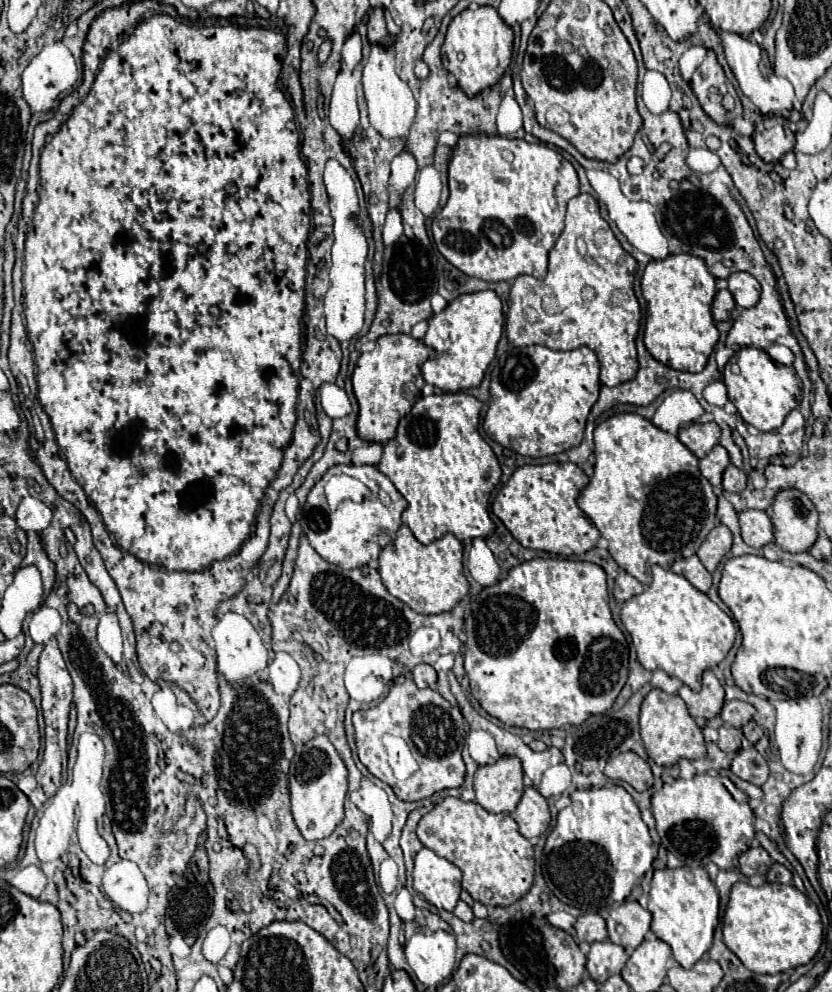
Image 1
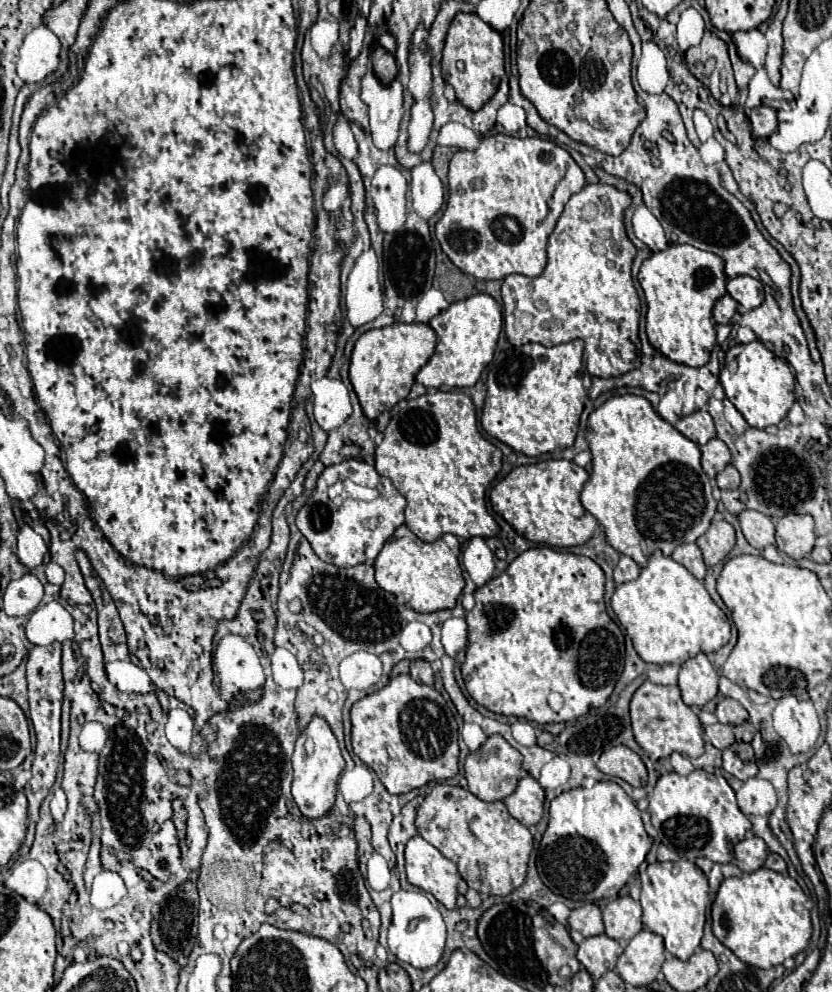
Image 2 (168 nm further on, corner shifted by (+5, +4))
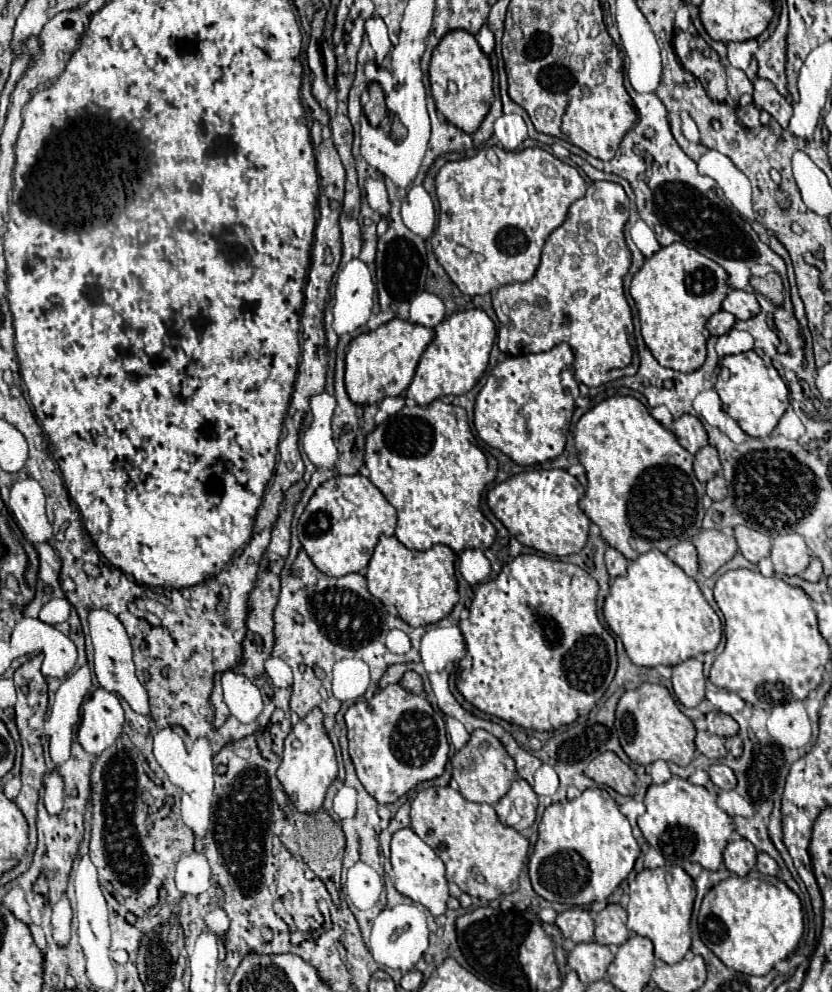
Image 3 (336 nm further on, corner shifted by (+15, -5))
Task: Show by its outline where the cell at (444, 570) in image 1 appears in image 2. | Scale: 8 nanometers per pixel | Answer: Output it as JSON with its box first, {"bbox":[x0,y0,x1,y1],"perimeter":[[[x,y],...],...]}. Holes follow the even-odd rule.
{"bbox":[375,524,465,612],"perimeter":[[[401,524],[375,558],[375,580],[385,592],[405,600],[405,604],[417,612],[453,608],[465,586],[459,568],[459,550],[459,540],[453,534],[445,534],[435,542],[423,542]]]}

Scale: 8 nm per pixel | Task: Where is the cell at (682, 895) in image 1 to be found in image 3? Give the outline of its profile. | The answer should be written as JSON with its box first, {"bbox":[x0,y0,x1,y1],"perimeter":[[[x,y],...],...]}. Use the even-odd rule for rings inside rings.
{"bbox":[627,865,695,965],"perimeter":[[[665,865],[657,869],[643,869],[641,873],[637,873],[633,891],[629,895],[627,927],[637,935],[651,939],[655,945],[655,955],[661,961],[673,965],[681,961],[691,947],[689,919],[691,919],[693,899],[695,899],[695,885],[683,867]]]}

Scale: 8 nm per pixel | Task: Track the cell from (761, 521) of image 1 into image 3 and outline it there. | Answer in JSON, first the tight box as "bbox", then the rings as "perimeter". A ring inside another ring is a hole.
{"bbox":[735,527,771,563],"perimeter":[[[735,527],[735,539],[737,539],[739,551],[751,563],[757,563],[763,557],[769,557],[769,553],[771,553],[769,537],[759,531],[753,531],[749,527]]]}

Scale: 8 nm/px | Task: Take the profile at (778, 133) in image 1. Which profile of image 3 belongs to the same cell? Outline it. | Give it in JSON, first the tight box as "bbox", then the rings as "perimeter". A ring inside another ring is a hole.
{"bbox":[737,103,759,129],"perimeter":[[[751,103],[747,107],[737,107],[737,117],[741,117],[741,123],[747,127],[747,129],[753,129],[753,127],[759,127],[759,109]]]}

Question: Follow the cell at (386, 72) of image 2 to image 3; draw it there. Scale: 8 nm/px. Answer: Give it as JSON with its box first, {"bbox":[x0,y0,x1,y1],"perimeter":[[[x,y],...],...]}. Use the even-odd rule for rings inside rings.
{"bbox":[363,83,387,127],"perimeter":[[[379,83],[369,85],[367,95],[369,95],[369,99],[363,103],[363,113],[365,113],[365,117],[369,119],[369,123],[371,123],[373,127],[377,127],[377,125],[383,121],[383,117],[387,115],[385,95],[383,95]]]}

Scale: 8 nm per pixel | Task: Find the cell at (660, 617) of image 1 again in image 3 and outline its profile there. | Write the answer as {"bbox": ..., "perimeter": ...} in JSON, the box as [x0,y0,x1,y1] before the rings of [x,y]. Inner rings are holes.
{"bbox":[603,549,721,667],"perimeter":[[[653,549],[639,555],[635,561],[629,563],[627,575],[615,577],[611,581],[611,591],[605,599],[603,607],[605,621],[609,623],[611,631],[621,637],[629,659],[641,667],[655,667],[655,665],[677,665],[685,659],[695,657],[697,653],[713,651],[721,639],[721,619],[713,611],[713,607],[703,597],[695,579],[685,575],[681,567],[677,567],[665,553]]]}

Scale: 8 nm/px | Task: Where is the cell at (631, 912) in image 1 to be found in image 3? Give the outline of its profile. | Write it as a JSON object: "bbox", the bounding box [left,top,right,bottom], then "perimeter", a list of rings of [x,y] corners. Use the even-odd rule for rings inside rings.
{"bbox":[595,905,627,945],"perimeter":[[[607,905],[595,917],[595,941],[601,945],[623,945],[627,939],[627,911],[621,905]]]}

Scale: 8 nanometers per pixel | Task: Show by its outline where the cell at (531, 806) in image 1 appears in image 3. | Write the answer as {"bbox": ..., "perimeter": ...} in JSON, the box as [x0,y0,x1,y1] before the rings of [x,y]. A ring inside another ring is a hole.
{"bbox":[495,779,539,831],"perimeter":[[[517,779],[511,785],[511,789],[507,791],[507,795],[495,805],[495,811],[497,811],[499,819],[501,819],[501,823],[505,823],[511,809],[515,809],[521,815],[521,821],[515,823],[513,827],[517,831],[523,831],[523,829],[527,829],[527,827],[531,827],[535,823],[537,805],[539,805],[539,799],[537,799],[533,787],[525,779]]]}

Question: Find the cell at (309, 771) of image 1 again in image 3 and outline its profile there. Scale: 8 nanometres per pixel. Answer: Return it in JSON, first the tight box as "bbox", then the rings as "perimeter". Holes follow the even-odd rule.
{"bbox":[277,707,337,813],"perimeter":[[[319,707],[311,709],[303,719],[299,719],[293,725],[291,733],[285,739],[285,751],[277,777],[283,783],[285,793],[301,813],[315,813],[321,809],[325,793],[333,783],[333,779],[337,777],[337,757],[335,747],[329,735],[325,733],[323,713],[319,711]]]}

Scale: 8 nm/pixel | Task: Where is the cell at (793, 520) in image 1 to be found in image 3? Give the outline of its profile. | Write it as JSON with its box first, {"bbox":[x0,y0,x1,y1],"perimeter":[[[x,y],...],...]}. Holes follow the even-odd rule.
{"bbox":[771,533,811,577],"perimeter":[[[797,533],[777,535],[773,539],[771,561],[773,561],[775,573],[779,573],[779,575],[787,575],[787,577],[801,575],[811,561],[805,539]]]}

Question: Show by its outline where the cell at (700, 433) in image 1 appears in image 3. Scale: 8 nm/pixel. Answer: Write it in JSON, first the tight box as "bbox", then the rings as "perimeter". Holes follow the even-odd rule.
{"bbox":[669,415,707,453],"perimeter":[[[681,415],[671,423],[669,429],[677,435],[681,447],[685,447],[689,453],[697,453],[707,445],[707,431],[695,415]]]}

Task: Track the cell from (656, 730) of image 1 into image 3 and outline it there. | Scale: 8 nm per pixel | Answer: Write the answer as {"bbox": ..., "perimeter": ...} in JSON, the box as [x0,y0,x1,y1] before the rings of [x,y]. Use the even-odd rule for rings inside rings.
{"bbox":[615,683,695,767],"perimeter":[[[643,683],[637,689],[629,689],[617,703],[615,711],[615,729],[621,741],[623,751],[633,763],[651,765],[657,759],[677,763],[681,767],[689,765],[695,753],[695,727],[693,721],[683,715],[667,691],[665,685]]]}

